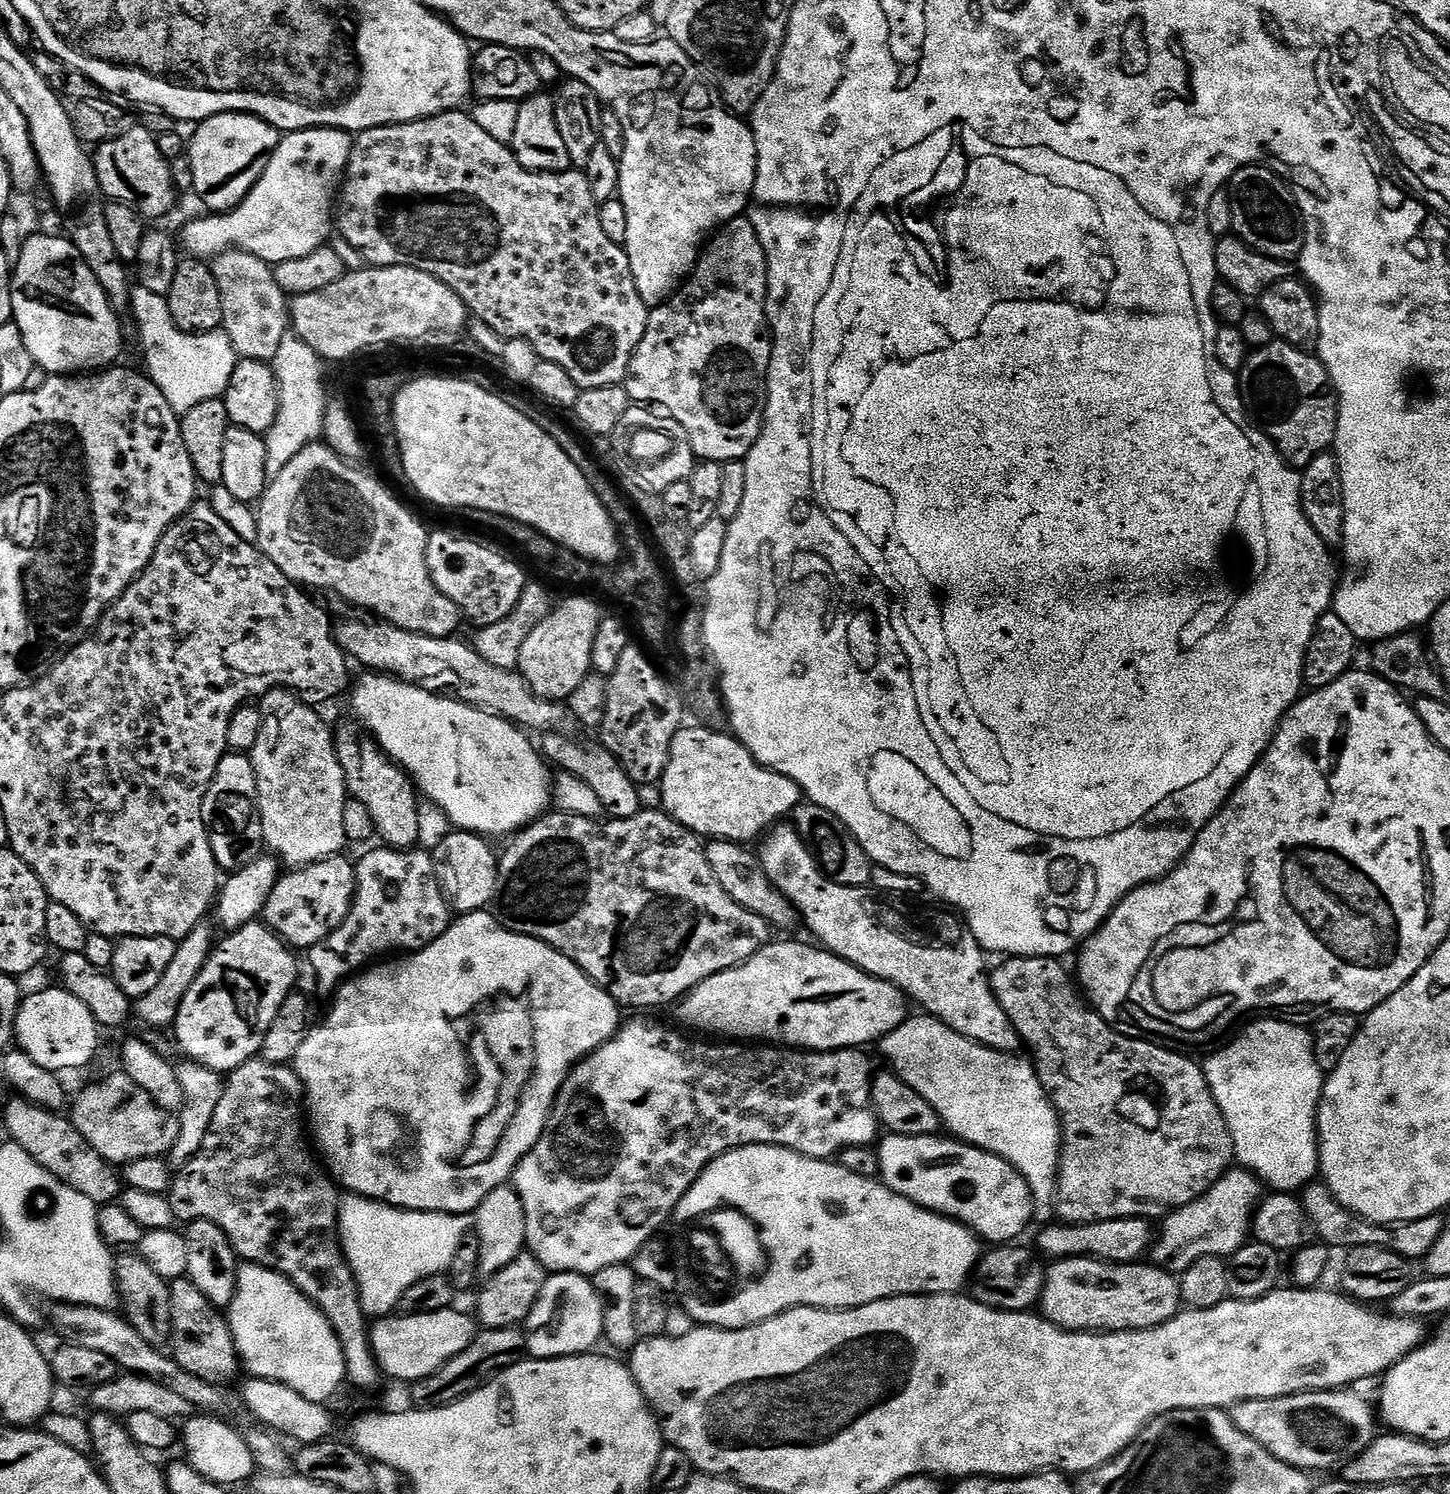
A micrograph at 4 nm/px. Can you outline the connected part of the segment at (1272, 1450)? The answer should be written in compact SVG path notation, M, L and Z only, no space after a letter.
M1356 1390L1299 1392L1282 1398L1243 1400L1232 1405L1230 1415L1242 1434L1254 1438L1274 1458L1312 1474L1327 1468L1339 1469L1360 1456L1378 1435L1377 1413Z

